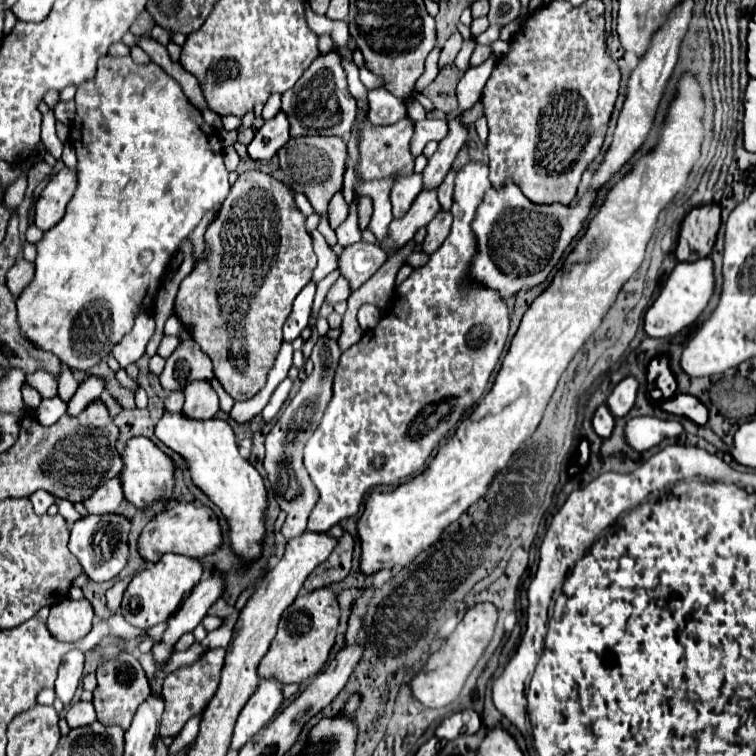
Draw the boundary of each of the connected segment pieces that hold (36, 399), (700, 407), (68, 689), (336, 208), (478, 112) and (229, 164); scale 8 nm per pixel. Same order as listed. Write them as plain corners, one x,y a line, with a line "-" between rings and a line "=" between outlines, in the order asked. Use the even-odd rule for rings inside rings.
24,384
22,386
22,394
24,394
24,402
26,402
26,406
30,406
30,408
38,408
40,406
40,394
30,386
30,384
=
678,392
672,396
672,400
660,402
660,408
670,414
676,414
676,416
686,416
700,426
704,426
708,422
708,408
692,394
=
70,650
62,658
54,692
64,706
68,706
76,694
76,688
82,678
82,668
84,668
84,654
80,650
=
342,192
334,194
334,198
330,200
330,206
328,206
328,220
330,220
330,226
336,230
348,216
348,206
342,198
=
479,100
468,112
464,112
462,114
462,123
466,125
473,124
480,116
483,115
483,107
482,107
482,102
=
226,146
226,148
224,148
224,164
226,164
226,168
228,168
230,172
238,168
240,156
238,156
238,152
234,150
234,146

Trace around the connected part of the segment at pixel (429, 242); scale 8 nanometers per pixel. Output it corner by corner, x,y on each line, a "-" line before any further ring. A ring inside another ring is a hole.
446,210
446,212
438,212
434,216
434,220
426,226
428,228
428,234
426,234
426,240
422,244
422,250
432,254
438,250
438,246
448,238
450,234
450,226
452,226
452,212

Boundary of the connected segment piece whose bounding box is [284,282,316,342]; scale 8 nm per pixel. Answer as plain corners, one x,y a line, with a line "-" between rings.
310,282
300,296
294,300
292,312
284,324
284,340
292,342
300,336
300,332
308,326
310,320
310,312
312,312
312,300
314,300
314,292
316,292
316,284

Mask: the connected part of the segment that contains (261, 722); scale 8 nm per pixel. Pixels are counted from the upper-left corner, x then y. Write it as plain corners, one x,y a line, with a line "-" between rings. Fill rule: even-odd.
262,678
258,684
258,690
250,696
246,706
242,708
234,736
232,736
232,750
240,750
250,736
254,736
258,730
262,730
276,710
282,706
282,686
276,678

